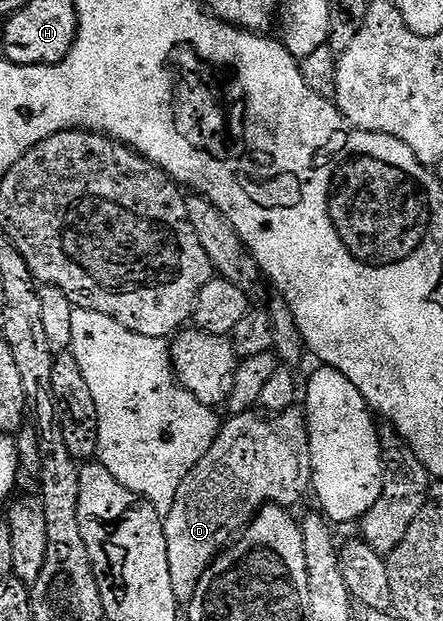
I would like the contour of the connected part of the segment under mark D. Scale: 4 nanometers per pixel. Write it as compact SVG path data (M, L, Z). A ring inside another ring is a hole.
M291 407L282 413L262 419L256 411L246 409L219 426L212 447L203 459L192 467L176 493L172 510L163 518L165 542L168 543L168 567L171 572L172 591L180 603L188 603L194 597L196 587L204 571L211 565L240 532L253 521L255 514L268 504L294 507L311 490L312 455L305 412Z

